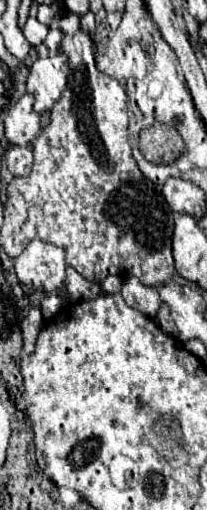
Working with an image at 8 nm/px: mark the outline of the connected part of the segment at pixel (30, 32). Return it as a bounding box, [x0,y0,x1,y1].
[23,16,47,48]

